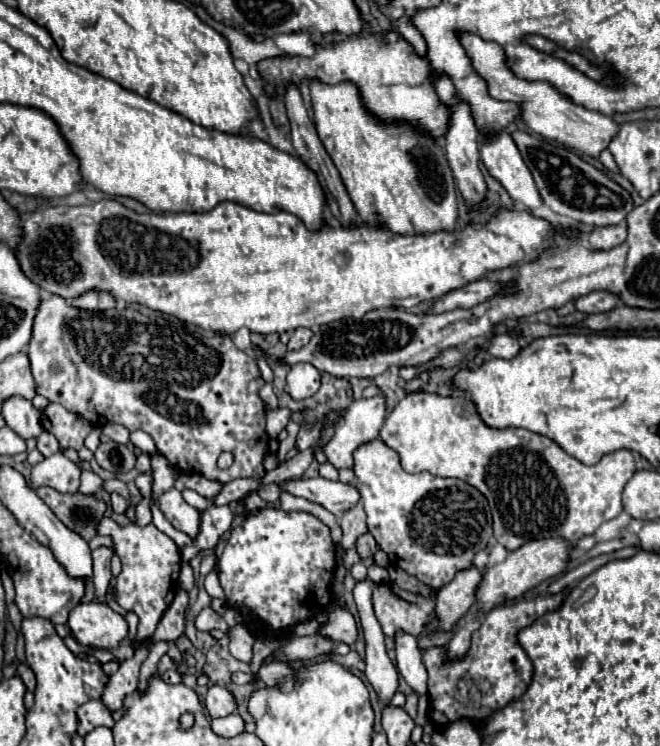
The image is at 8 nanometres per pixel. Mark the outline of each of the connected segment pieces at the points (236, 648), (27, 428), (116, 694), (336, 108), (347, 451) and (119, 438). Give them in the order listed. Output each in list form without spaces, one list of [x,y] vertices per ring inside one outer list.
[[[237,623],[233,627],[227,629],[227,637],[229,637],[229,651],[231,655],[235,655],[237,659],[241,659],[243,663],[251,663],[251,647],[253,647],[253,633],[245,623]]]
[[[7,399],[7,403],[3,403],[1,415],[5,417],[7,427],[11,427],[25,441],[37,439],[43,433],[41,413],[27,399]]]
[[[141,645],[131,659],[125,659],[117,673],[109,677],[109,683],[105,685],[105,691],[101,695],[101,703],[113,713],[123,707],[123,699],[137,689],[139,683],[139,669],[145,657],[149,655],[149,647]]]
[[[309,83],[309,93],[319,139],[333,159],[361,223],[387,227],[397,235],[429,235],[455,229],[457,191],[443,153],[443,139],[435,141],[409,123],[379,123],[365,111],[355,83]]]
[[[383,393],[371,399],[353,399],[347,407],[345,417],[335,427],[335,435],[323,453],[327,455],[329,463],[337,469],[351,467],[353,451],[359,443],[367,443],[379,435],[379,427],[387,417],[387,397]]]
[[[107,423],[103,429],[101,429],[111,441],[115,443],[121,443],[121,445],[129,445],[129,431],[123,427],[123,425],[115,425],[115,423]]]

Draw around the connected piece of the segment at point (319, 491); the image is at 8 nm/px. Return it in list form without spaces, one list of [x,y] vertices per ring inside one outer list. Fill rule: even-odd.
[[[323,477],[289,479],[283,483],[283,489],[291,491],[291,495],[295,497],[305,497],[309,501],[323,505],[337,519],[343,517],[347,509],[359,503],[359,491],[355,491],[355,485],[345,485],[341,481],[329,481]]]

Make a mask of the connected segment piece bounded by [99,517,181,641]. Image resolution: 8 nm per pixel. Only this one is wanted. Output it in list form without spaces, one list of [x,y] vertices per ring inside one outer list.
[[[105,517],[103,523],[99,523],[99,535],[109,535],[115,541],[115,549],[117,555],[121,557],[123,567],[117,577],[117,595],[119,595],[117,603],[139,617],[137,639],[143,641],[145,637],[153,635],[157,623],[165,615],[175,593],[179,591],[179,567],[181,567],[179,547],[169,535],[159,531],[153,523],[147,527],[139,527],[135,523],[121,527],[113,519]]]

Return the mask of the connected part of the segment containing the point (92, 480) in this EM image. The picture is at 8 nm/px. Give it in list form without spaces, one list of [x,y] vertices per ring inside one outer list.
[[[83,471],[83,475],[81,475],[81,487],[79,487],[79,493],[93,495],[93,493],[97,493],[101,487],[103,487],[103,479],[101,479],[99,475],[95,475],[93,471]]]

